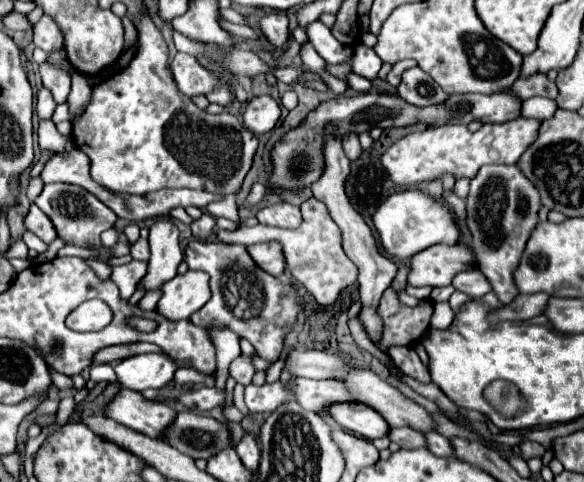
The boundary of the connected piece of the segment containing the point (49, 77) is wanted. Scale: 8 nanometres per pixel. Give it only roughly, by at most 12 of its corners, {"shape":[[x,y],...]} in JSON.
{"shape":[[40,64],[44,86],[56,104],[66,102],[72,82],[72,66]]}

